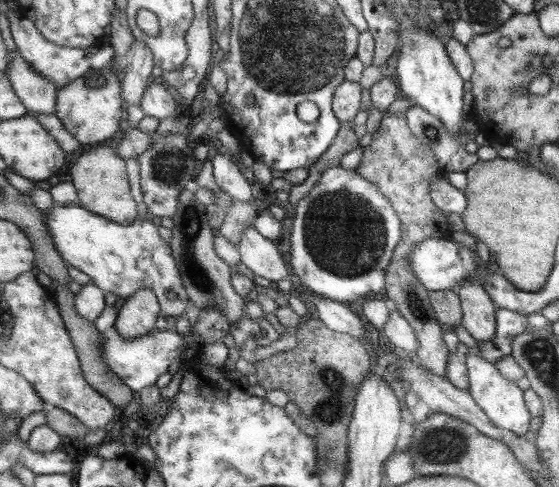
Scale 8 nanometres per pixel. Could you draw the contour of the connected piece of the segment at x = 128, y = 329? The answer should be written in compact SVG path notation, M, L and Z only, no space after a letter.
M141 289L117 314L114 330L124 338L138 338L155 329L155 323L161 316L161 305L150 289Z

